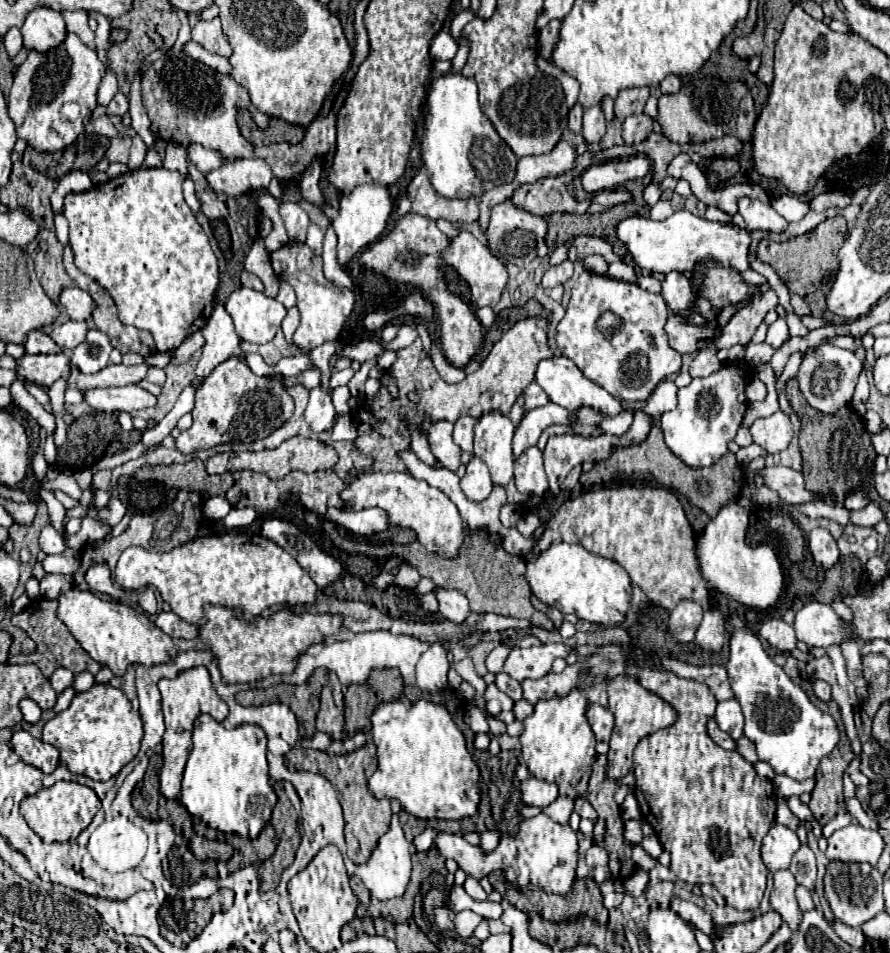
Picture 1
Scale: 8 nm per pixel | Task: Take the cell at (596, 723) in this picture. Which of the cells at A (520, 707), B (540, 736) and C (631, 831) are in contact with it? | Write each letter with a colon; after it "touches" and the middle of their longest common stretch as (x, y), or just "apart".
A: apart
B: touches (589, 723)
C: apart

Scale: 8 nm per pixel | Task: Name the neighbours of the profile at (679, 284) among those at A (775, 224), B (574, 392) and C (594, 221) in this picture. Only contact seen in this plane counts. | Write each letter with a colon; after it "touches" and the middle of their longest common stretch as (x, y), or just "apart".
A: apart
B: apart
C: apart

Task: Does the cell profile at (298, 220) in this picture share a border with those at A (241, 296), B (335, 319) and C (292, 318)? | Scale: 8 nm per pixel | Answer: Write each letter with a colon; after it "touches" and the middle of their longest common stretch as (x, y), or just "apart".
A: apart
B: touches (296, 243)
C: apart

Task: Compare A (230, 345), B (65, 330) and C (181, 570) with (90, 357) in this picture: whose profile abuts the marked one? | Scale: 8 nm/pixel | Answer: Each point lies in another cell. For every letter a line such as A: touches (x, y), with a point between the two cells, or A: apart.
A: apart
B: touches (83, 341)
C: apart

